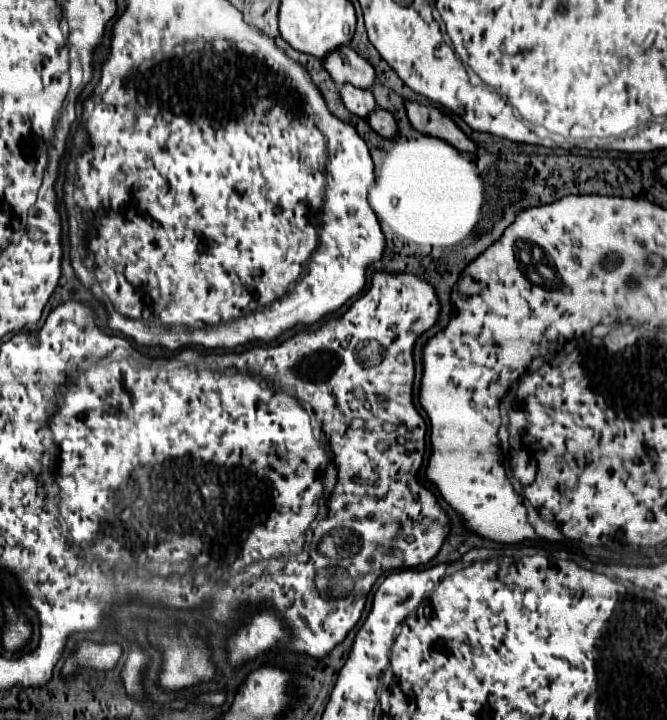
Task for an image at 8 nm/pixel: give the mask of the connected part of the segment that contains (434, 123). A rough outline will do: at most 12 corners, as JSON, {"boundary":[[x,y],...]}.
{"boundary":[[404,102],[418,132],[438,136],[464,152],[474,142],[442,110]]}

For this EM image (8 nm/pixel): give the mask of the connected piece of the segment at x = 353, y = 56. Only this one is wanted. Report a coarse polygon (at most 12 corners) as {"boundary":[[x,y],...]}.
{"boundary":[[350,46],[322,66],[338,86],[370,88],[374,68]]}

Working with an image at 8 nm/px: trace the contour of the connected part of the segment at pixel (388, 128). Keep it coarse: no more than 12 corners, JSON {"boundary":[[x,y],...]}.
{"boundary":[[376,108],[368,124],[384,138],[396,136],[396,120],[388,110]]}

